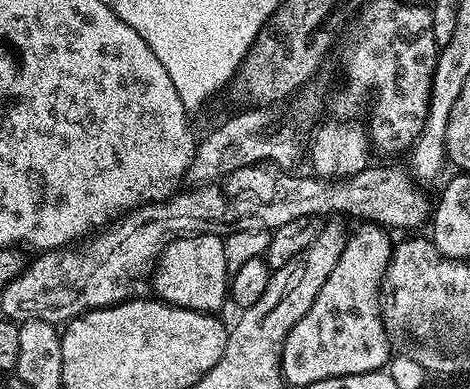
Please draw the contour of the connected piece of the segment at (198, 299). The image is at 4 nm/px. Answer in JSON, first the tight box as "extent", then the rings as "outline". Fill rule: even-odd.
{"extent":[152,234,231,312],"outline":[[[183,234],[170,240],[156,259],[152,272],[153,294],[173,307],[221,312],[221,307],[228,303],[228,284],[231,282],[228,265],[224,265],[223,236]]]}

